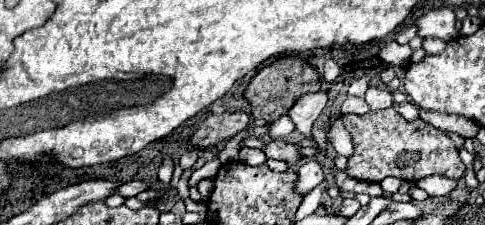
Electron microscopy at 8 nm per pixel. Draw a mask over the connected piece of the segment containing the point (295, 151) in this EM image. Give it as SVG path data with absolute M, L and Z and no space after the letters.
M272 140L272 142L268 142L264 152L266 152L268 158L284 160L288 164L296 164L296 162L304 160L302 146L300 144L292 144L292 142L284 142L284 140Z

